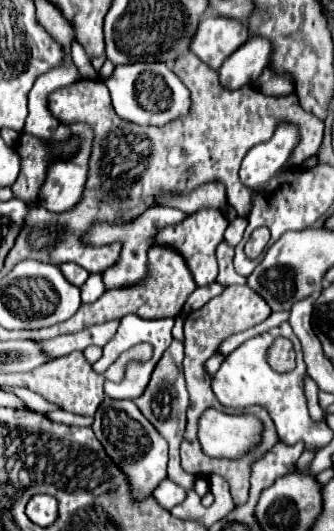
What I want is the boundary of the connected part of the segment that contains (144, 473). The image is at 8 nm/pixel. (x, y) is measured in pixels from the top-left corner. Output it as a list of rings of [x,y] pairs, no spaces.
[[[105,398],[95,412],[93,432],[95,438],[103,444],[107,456],[111,456],[117,468],[127,476],[131,498],[149,498],[155,486],[159,486],[159,482],[167,478],[167,442],[157,434],[157,430],[147,422],[147,418],[133,402]]]

